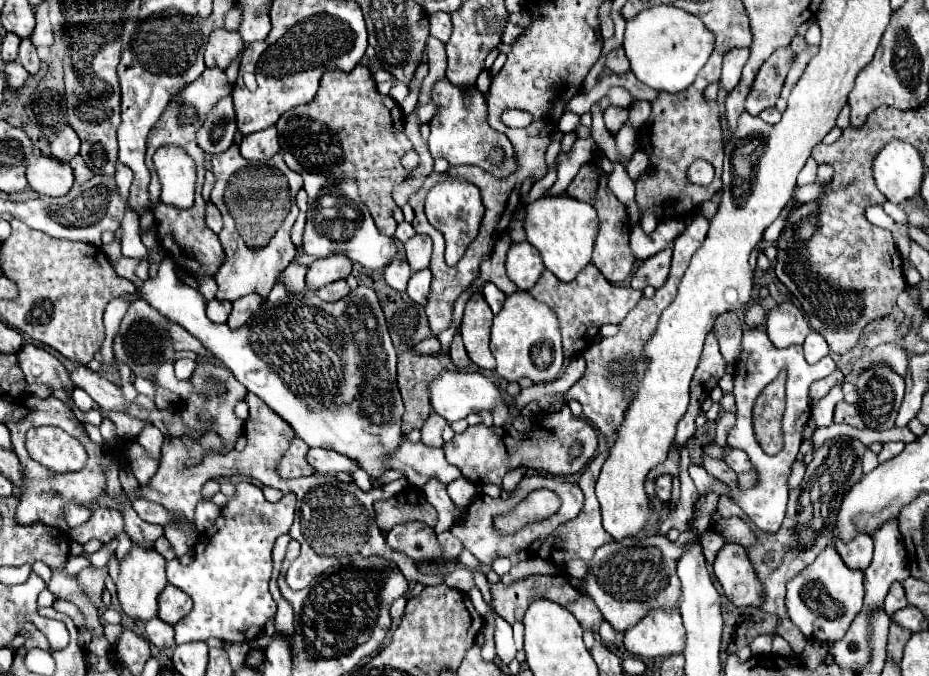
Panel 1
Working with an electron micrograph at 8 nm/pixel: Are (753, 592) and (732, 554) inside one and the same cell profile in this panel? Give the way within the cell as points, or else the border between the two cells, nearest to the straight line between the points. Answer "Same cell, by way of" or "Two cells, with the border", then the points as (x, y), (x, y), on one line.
Same cell, by way of (743, 572)

